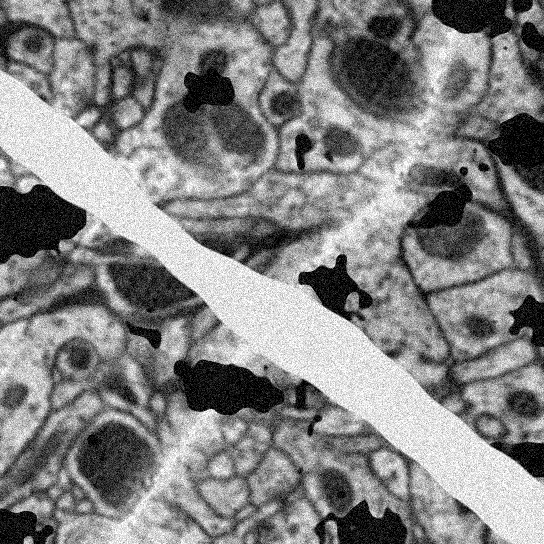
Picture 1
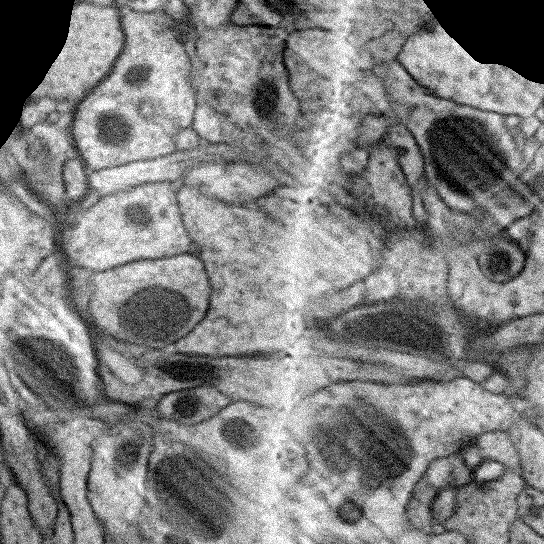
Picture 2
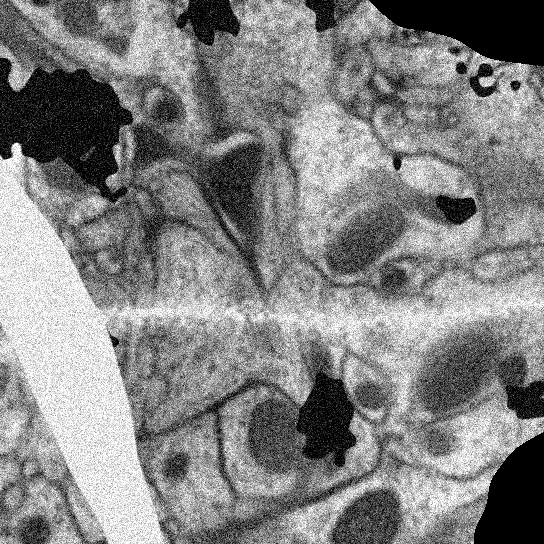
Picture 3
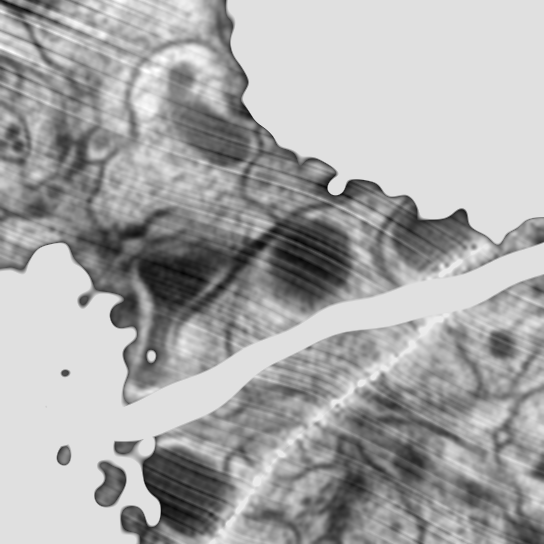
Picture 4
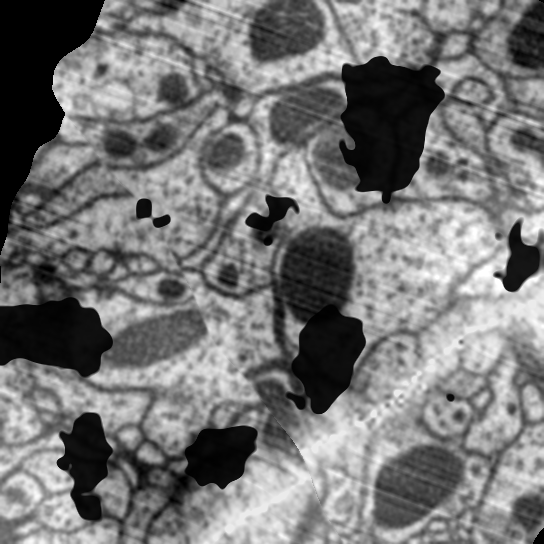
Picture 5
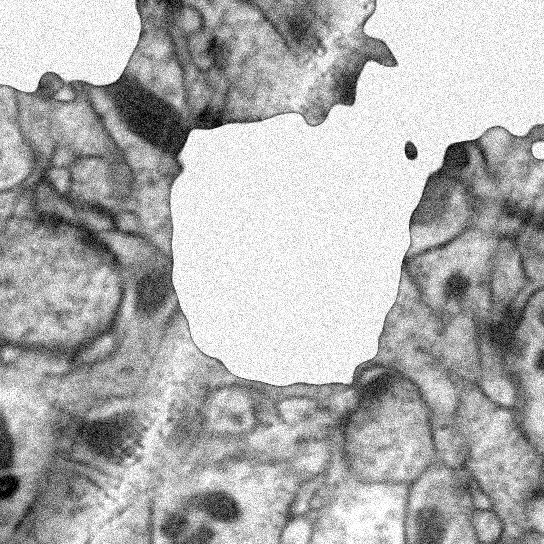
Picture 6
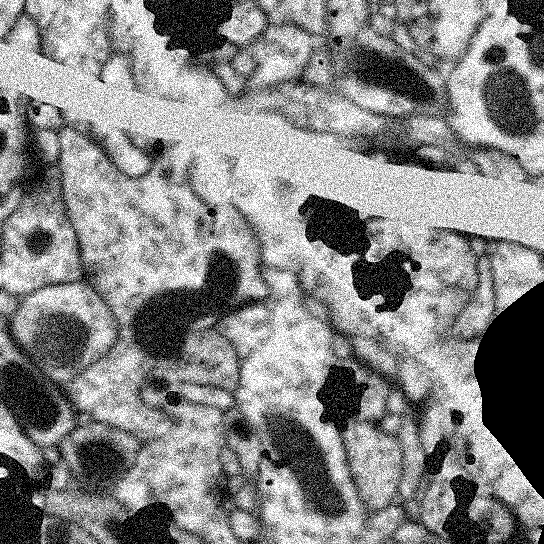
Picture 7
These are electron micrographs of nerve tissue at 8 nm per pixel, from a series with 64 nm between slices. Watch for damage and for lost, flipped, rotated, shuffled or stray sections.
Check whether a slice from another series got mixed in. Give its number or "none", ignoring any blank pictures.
none

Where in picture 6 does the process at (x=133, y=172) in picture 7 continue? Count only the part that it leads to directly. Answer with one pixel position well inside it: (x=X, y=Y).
(x=441, y=387)

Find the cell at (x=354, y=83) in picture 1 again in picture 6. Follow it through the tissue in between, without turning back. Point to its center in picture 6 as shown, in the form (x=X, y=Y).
(x=312, y=39)

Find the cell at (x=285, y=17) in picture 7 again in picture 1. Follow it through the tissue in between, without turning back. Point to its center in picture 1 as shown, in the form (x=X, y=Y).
(x=229, y=498)

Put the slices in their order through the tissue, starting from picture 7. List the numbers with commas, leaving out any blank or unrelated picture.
7, 6, 5, 4, 3, 1, 2

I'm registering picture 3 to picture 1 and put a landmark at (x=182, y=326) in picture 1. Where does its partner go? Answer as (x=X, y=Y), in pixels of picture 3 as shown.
(x=210, y=219)

